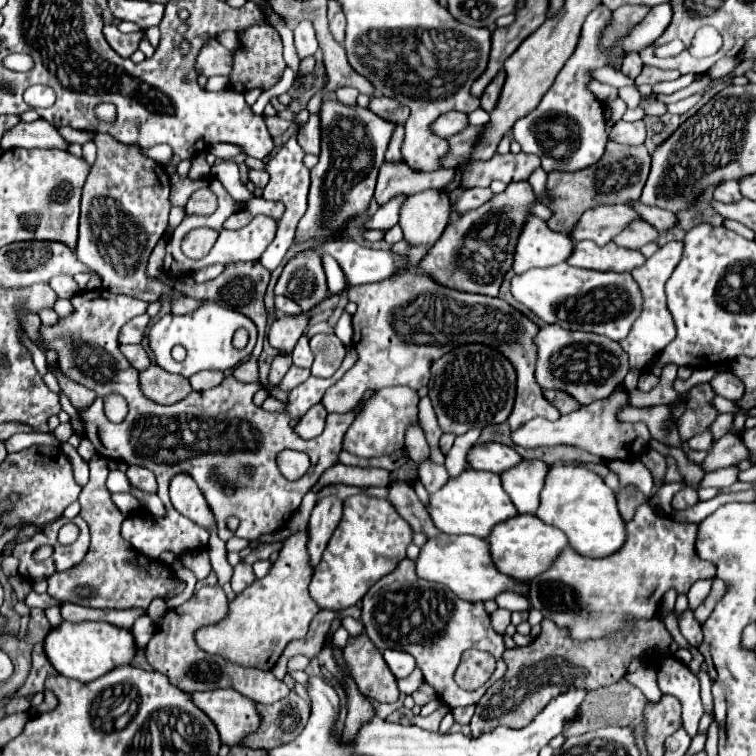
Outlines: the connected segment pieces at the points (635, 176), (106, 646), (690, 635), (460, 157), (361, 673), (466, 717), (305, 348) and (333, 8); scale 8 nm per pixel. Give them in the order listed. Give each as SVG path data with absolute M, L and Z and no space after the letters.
M608 141L604 157L598 163L590 165L588 169L582 169L578 173L550 171L546 181L550 201L542 201L552 211L550 219L546 221L548 227L558 233L570 233L584 211L598 205L618 205L626 203L628 199L638 199L642 195L648 173L650 173L650 155L644 145L630 147L618 145L614 141Z
M62 621L58 627L50 629L50 633L44 639L44 653L50 665L64 677L76 679L80 683L90 683L98 679L100 675L112 671L116 665L128 665L132 663L136 655L134 637L128 629L118 629L110 623L98 623L98 621L82 621L82 623L70 623Z
M674 610L673 613L678 618L681 634L692 646L699 647L703 643L704 637L702 633L702 627L695 620L693 612L688 610L685 613L679 615Z
M468 125L466 129L462 129L462 133L456 133L452 137L448 137L448 145L450 145L450 153L446 153L448 157L442 159L442 167L448 167L448 169L460 169L466 159L470 157L472 153L472 147L474 143L478 141L478 133L482 131L482 127L474 127L474 125Z
M350 637L348 645L344 647L344 661L362 693L380 703L396 701L398 681L390 669L386 669L386 661L382 661L382 653L376 649L370 637Z
M472 705L470 707L456 707L456 709L452 709L452 715L454 715L456 723L468 725L470 719L472 719L472 715L474 715L474 707Z
M302 335L300 341L296 343L296 349L292 351L292 363L296 367L306 367L310 369L312 367L312 351L310 351L310 345L308 345L308 337Z
M328 1L328 27L330 27L330 33L334 35L334 39L338 43L344 43L346 19L344 19L340 3L336 3L336 1Z

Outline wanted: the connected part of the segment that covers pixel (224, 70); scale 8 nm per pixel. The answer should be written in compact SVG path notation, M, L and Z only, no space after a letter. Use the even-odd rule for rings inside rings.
M208 39L196 57L196 71L202 77L228 75L232 69L232 53L216 39Z

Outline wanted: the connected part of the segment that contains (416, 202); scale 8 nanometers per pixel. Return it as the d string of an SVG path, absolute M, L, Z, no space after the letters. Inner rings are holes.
M426 189L408 195L400 209L400 225L410 245L434 245L448 225L450 199L446 191Z

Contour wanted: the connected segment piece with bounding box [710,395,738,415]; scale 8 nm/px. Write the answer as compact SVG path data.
M714 397L712 401L710 401L710 405L720 413L720 411L726 411L726 413L734 413L736 415L736 411L738 411L738 407L732 403L732 401L728 401L728 399L724 399L724 397Z

